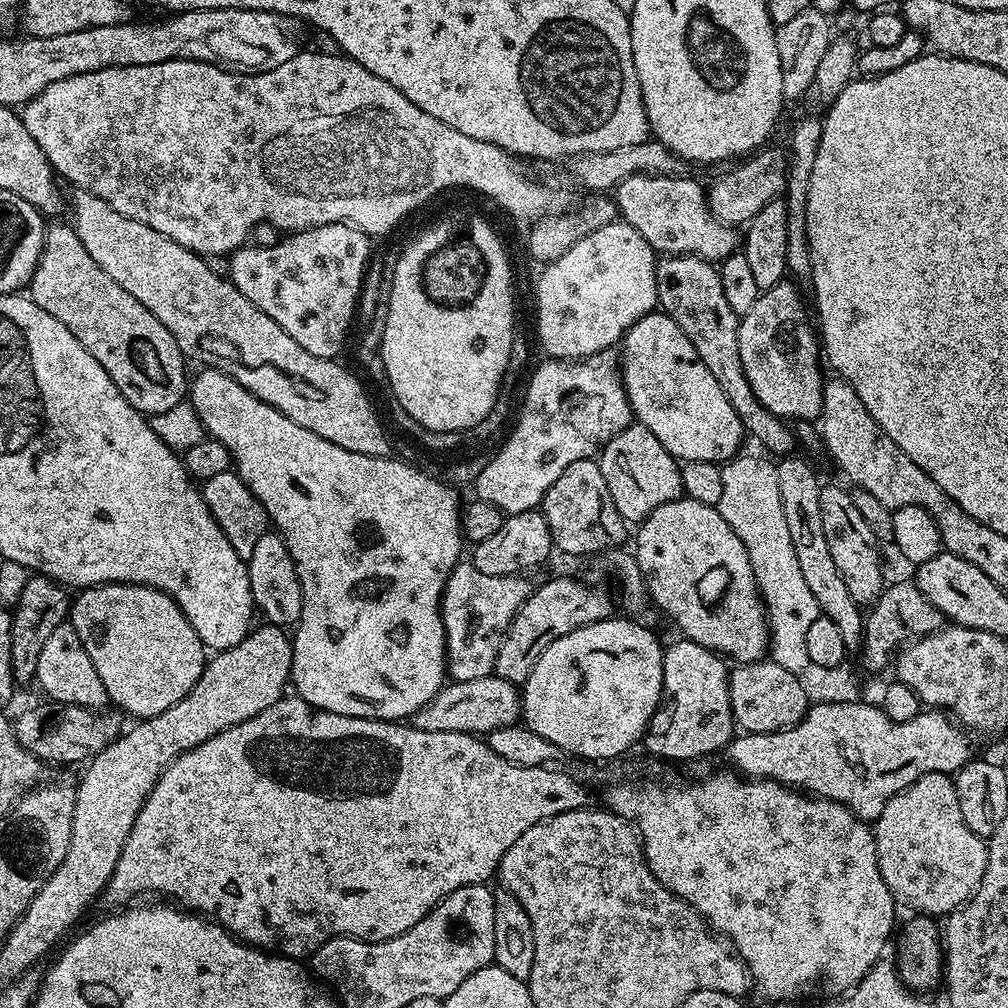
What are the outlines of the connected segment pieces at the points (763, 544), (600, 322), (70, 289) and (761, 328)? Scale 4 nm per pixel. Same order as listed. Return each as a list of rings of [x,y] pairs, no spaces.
[[[737,454],[727,461],[721,467],[720,473],[722,474],[722,496],[719,502],[720,513],[722,518],[726,518],[726,522],[730,524],[730,530],[734,530],[734,534],[738,534],[738,538],[742,542],[742,546],[746,546],[746,554],[750,558],[750,566],[754,570],[754,578],[756,585],[760,587],[760,594],[764,601],[764,606],[768,614],[768,631],[770,633],[770,658],[778,666],[782,666],[782,670],[790,670],[797,674],[803,673],[803,668],[809,667],[808,655],[806,654],[806,633],[810,631],[810,625],[818,619],[820,615],[820,607],[818,601],[814,599],[814,594],[808,588],[807,583],[804,581],[802,570],[798,566],[798,557],[794,555],[794,545],[790,543],[790,533],[786,527],[786,514],[782,514],[782,497],[778,494],[778,474],[776,473],[775,463],[770,459],[763,460],[760,456],[744,456],[745,454]]]
[[[623,218],[611,220],[606,226],[598,226],[598,230],[594,230],[590,234],[586,234],[586,238],[582,238],[578,242],[574,242],[574,246],[570,246],[570,250],[566,250],[566,254],[562,254],[562,258],[545,263],[543,265],[544,273],[536,280],[536,336],[540,339],[540,344],[545,348],[549,357],[558,360],[571,360],[573,362],[583,361],[585,358],[595,357],[597,354],[604,354],[611,344],[619,345],[623,341],[625,332],[630,326],[634,326],[634,322],[642,319],[647,312],[653,311],[657,307],[656,302],[656,262],[658,253],[652,249],[650,242],[646,242],[646,238],[642,238],[642,234],[638,234],[638,230],[634,230],[634,226],[630,226]]]
[[[71,223],[47,225],[42,258],[30,285],[30,299],[43,315],[53,316],[56,323],[104,367],[104,372],[110,374],[112,386],[126,398],[129,409],[140,414],[148,412],[149,417],[154,417],[162,410],[170,410],[170,406],[178,406],[185,399],[186,357],[174,342],[174,334],[170,334],[170,330],[166,330],[166,326],[162,326],[162,322],[158,322],[158,318],[154,318],[154,314],[138,302],[138,298],[126,294],[126,290],[122,290],[122,286],[118,286],[118,282],[114,282],[114,278],[110,278],[110,274],[106,274],[106,270],[102,270],[90,254],[86,254],[86,246],[82,246],[82,238],[78,238]]]
[[[781,282],[761,291],[754,306],[739,317],[738,354],[750,388],[766,410],[793,421],[815,421],[820,415],[826,379],[825,373],[820,373],[822,344],[795,287],[799,288],[795,283]]]

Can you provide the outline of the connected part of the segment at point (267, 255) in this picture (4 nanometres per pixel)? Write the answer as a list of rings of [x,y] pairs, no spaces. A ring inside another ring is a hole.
[[[323,224],[283,238],[277,244],[264,244],[261,248],[237,248],[226,260],[227,279],[262,314],[274,318],[302,350],[310,350],[310,354],[327,360],[339,357],[348,327],[357,315],[357,301],[370,263],[370,238],[353,224]]]

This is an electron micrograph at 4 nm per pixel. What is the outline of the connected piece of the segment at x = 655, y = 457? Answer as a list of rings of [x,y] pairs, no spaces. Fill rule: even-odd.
[[[633,422],[610,438],[598,456],[602,478],[606,478],[606,490],[618,506],[618,514],[629,525],[639,525],[658,506],[677,499],[681,495],[680,464],[669,454],[666,446],[646,430],[639,422]]]

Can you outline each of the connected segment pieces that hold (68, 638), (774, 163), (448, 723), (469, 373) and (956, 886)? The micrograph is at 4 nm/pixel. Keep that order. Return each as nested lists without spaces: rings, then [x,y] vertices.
[[[71,622],[60,624],[58,630],[46,638],[46,646],[38,657],[35,683],[40,684],[49,701],[57,704],[73,704],[97,710],[107,709],[110,704],[106,686],[102,686],[102,678],[98,678],[98,670],[94,670],[94,662],[90,662],[90,654],[86,654],[82,638],[78,638]]]
[[[761,147],[747,158],[741,159],[737,168],[729,170],[725,176],[720,176],[707,189],[708,210],[715,220],[733,226],[747,225],[748,221],[762,210],[771,200],[781,199],[784,195],[786,178],[788,177],[788,158],[783,147]]]
[[[495,674],[486,678],[474,678],[470,682],[445,683],[422,710],[418,710],[410,718],[411,727],[418,730],[434,730],[435,732],[470,732],[487,734],[494,730],[502,730],[502,726],[517,723],[522,716],[522,696],[517,685]]]
[[[448,216],[437,224],[420,232],[405,247],[399,249],[397,268],[394,270],[389,294],[389,313],[386,317],[385,334],[382,335],[380,354],[385,363],[385,381],[392,387],[392,396],[397,405],[406,410],[415,422],[428,431],[467,433],[478,426],[491,412],[499,396],[504,372],[511,358],[513,332],[518,327],[516,308],[512,305],[512,264],[508,261],[508,252],[500,241],[500,236],[480,216]]]
[[[942,772],[926,774],[922,778],[918,778],[910,786],[903,788],[894,798],[890,798],[890,802],[886,802],[882,814],[874,821],[874,835],[876,838],[878,866],[880,867],[880,873],[882,874],[886,886],[889,891],[892,892],[893,897],[895,897],[903,907],[905,904],[906,907],[913,908],[911,911],[916,914],[923,914],[933,918],[947,917],[948,913],[956,911],[960,905],[967,902],[969,896],[971,896],[977,886],[979,886],[982,874],[986,870],[986,862],[988,861],[987,843],[985,843],[981,836],[974,834],[970,830],[970,826],[966,826],[966,822],[962,818],[962,810],[958,806],[958,794],[956,793],[953,777]]]

